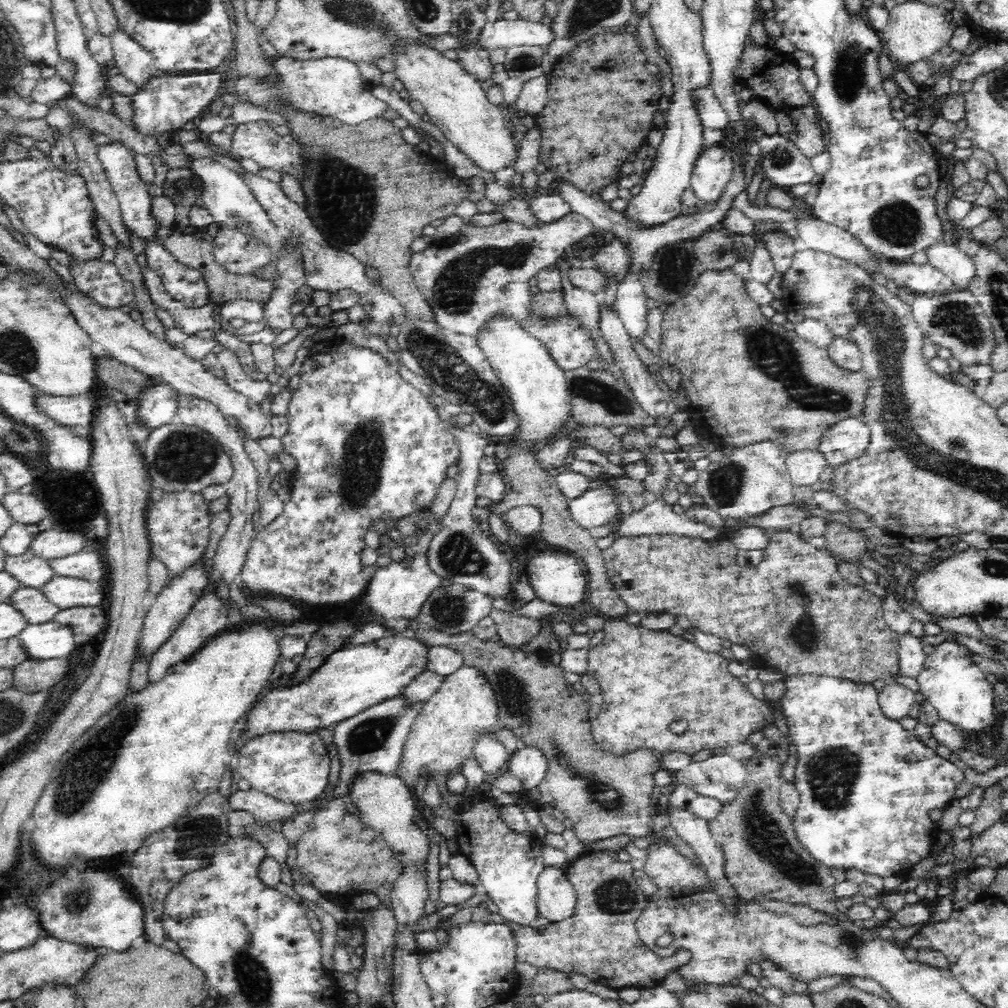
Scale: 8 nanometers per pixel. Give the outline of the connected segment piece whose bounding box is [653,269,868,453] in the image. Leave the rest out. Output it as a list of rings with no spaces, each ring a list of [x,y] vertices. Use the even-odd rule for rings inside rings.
[[[732,269],[702,271],[688,294],[680,296],[676,299],[676,302],[669,303],[668,308],[663,312],[660,346],[653,352],[653,355],[662,362],[662,366],[674,366],[678,371],[683,390],[689,399],[689,410],[692,418],[697,417],[704,422],[706,427],[705,438],[714,442],[718,447],[741,447],[769,441],[782,450],[786,450],[786,453],[795,450],[818,449],[820,438],[830,424],[838,420],[844,420],[844,418],[863,418],[864,395],[868,390],[867,380],[859,370],[848,372],[836,366],[836,363],[832,362],[828,356],[826,349],[818,348],[811,342],[800,338],[795,330],[786,330],[782,325],[771,322],[766,315],[762,314],[760,303],[754,302],[752,297],[748,295],[746,278],[738,276]]]

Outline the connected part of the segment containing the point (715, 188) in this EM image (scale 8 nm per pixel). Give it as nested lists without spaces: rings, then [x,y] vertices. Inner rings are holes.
[[[708,146],[696,160],[690,186],[705,204],[723,196],[733,171],[733,153],[723,146]]]

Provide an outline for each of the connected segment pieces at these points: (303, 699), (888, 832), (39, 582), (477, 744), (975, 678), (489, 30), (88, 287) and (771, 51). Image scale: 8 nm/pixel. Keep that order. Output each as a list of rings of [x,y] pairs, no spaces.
[[[394,634],[394,636],[384,637],[382,639],[376,639],[370,643],[364,644],[350,644],[346,645],[343,649],[340,649],[334,654],[330,654],[326,659],[326,662],[319,666],[313,674],[310,674],[306,680],[302,680],[298,684],[290,687],[280,687],[277,689],[268,690],[250,710],[248,710],[248,714],[246,714],[246,724],[244,724],[244,729],[242,730],[241,734],[243,734],[247,740],[252,740],[252,738],[258,738],[263,734],[268,733],[275,733],[275,732],[300,732],[300,733],[316,733],[318,728],[326,728],[331,729],[332,726],[336,723],[342,722],[359,712],[370,708],[371,706],[380,704],[383,700],[390,700],[401,694],[401,690],[408,686],[410,682],[416,676],[420,676],[422,672],[426,671],[426,663],[427,663],[427,650],[428,647],[424,646],[419,640],[416,640],[413,636],[409,634]]]
[[[798,674],[787,676],[784,680],[786,694],[779,702],[779,709],[786,718],[790,743],[796,745],[798,751],[794,783],[799,792],[799,805],[793,816],[793,829],[797,841],[812,858],[815,858],[828,870],[844,868],[847,871],[854,868],[865,875],[880,876],[882,879],[892,875],[908,875],[912,866],[928,856],[939,831],[938,823],[932,820],[929,811],[936,808],[943,809],[948,805],[948,802],[954,798],[954,792],[958,790],[958,786],[964,780],[964,772],[956,767],[950,759],[942,758],[924,742],[918,741],[912,731],[905,730],[898,723],[899,720],[888,718],[877,701],[878,690],[872,683],[852,682],[846,678],[833,678],[831,675],[818,674]]]
[[[31,552],[20,556],[6,556],[4,570],[10,571],[22,587],[41,588],[56,575],[50,561]]]
[[[486,733],[475,738],[473,756],[486,774],[508,770],[510,755],[494,733]]]
[[[947,640],[934,646],[934,652],[925,658],[923,672],[917,677],[919,692],[937,710],[939,718],[966,734],[973,743],[987,743],[988,736],[996,736],[1001,725],[999,709],[994,707],[994,685],[971,659],[968,647],[956,640]]]
[[[501,19],[496,22],[487,21],[478,43],[484,45],[489,52],[494,48],[508,50],[515,46],[538,46],[548,50],[555,38],[552,27],[545,26],[542,22]]]
[[[70,258],[68,268],[77,289],[83,292],[87,298],[96,302],[96,304],[114,310],[133,303],[135,293],[133,284],[128,282],[128,280],[119,273],[116,265],[112,262],[104,262],[102,260],[80,262]]]
[[[748,36],[743,55],[743,64],[736,70],[740,86],[754,92],[755,98],[762,100],[770,110],[784,111],[790,107],[803,108],[812,104],[811,93],[806,91],[799,79],[799,70],[792,56],[779,52],[771,46],[757,46]]]

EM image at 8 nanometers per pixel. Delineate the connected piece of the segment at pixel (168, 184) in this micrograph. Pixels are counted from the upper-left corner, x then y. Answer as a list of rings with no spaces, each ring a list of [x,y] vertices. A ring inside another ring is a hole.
[[[172,168],[167,172],[163,195],[176,205],[192,208],[203,194],[202,179],[192,169]]]

